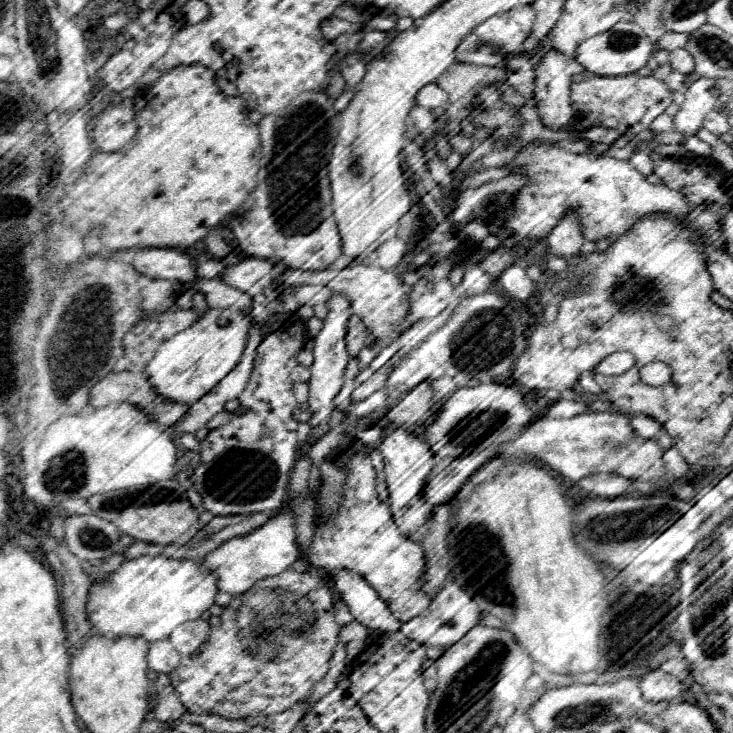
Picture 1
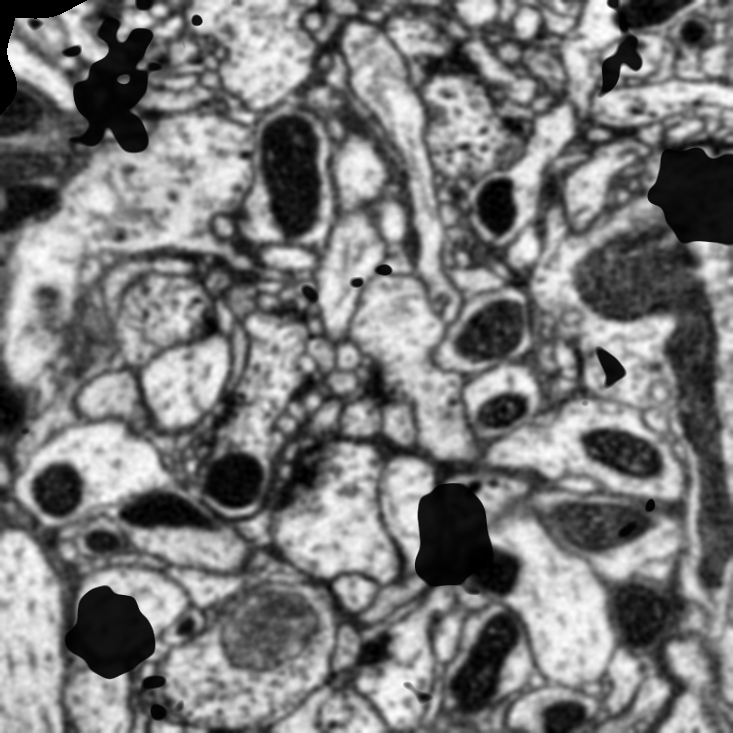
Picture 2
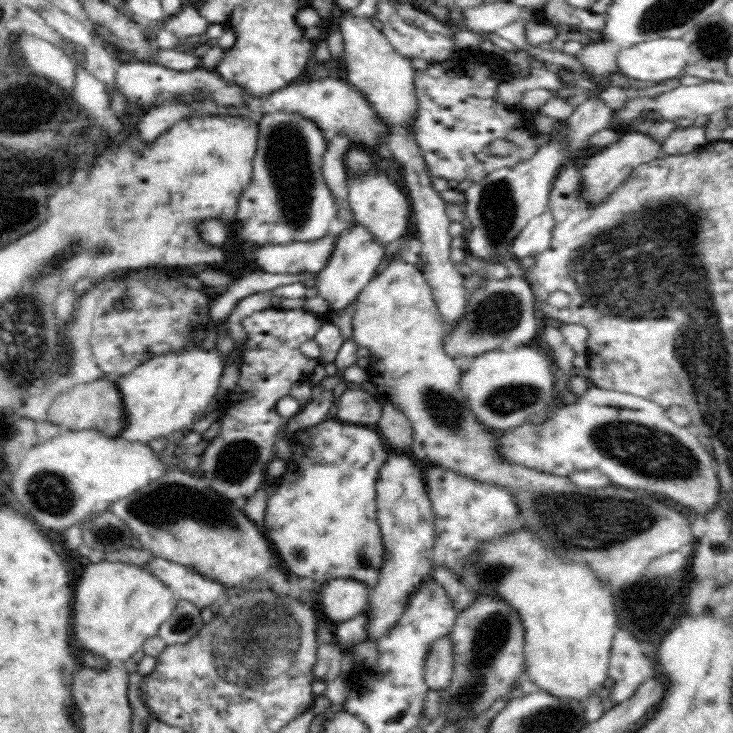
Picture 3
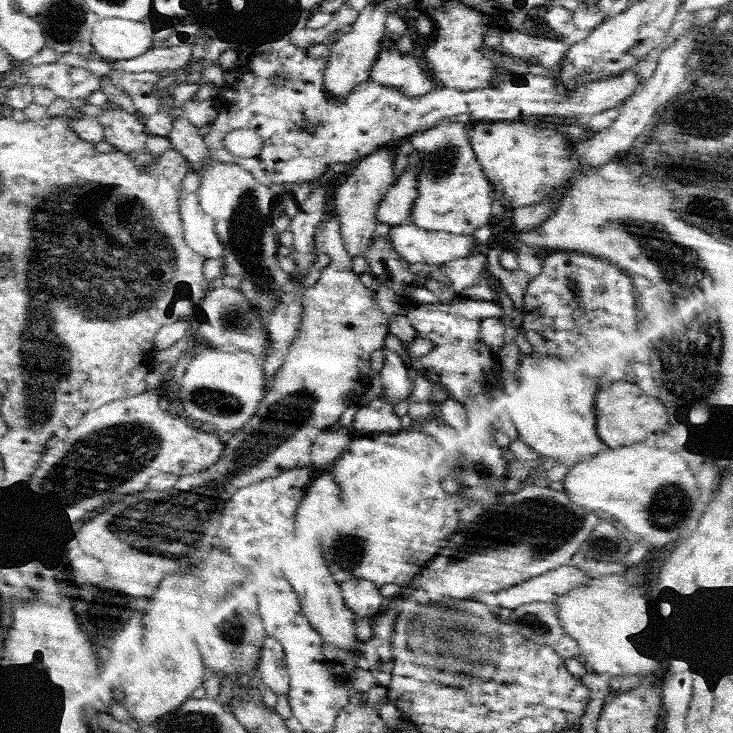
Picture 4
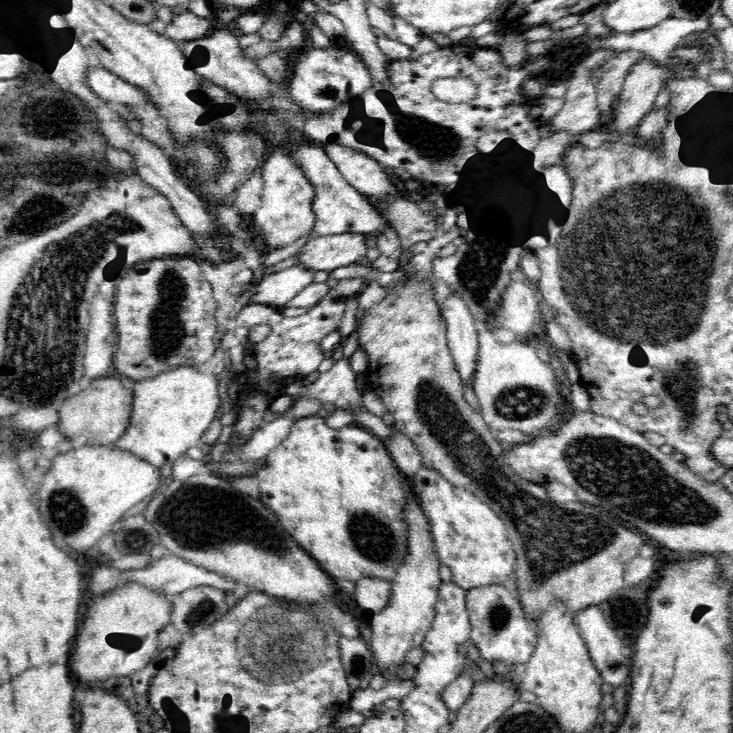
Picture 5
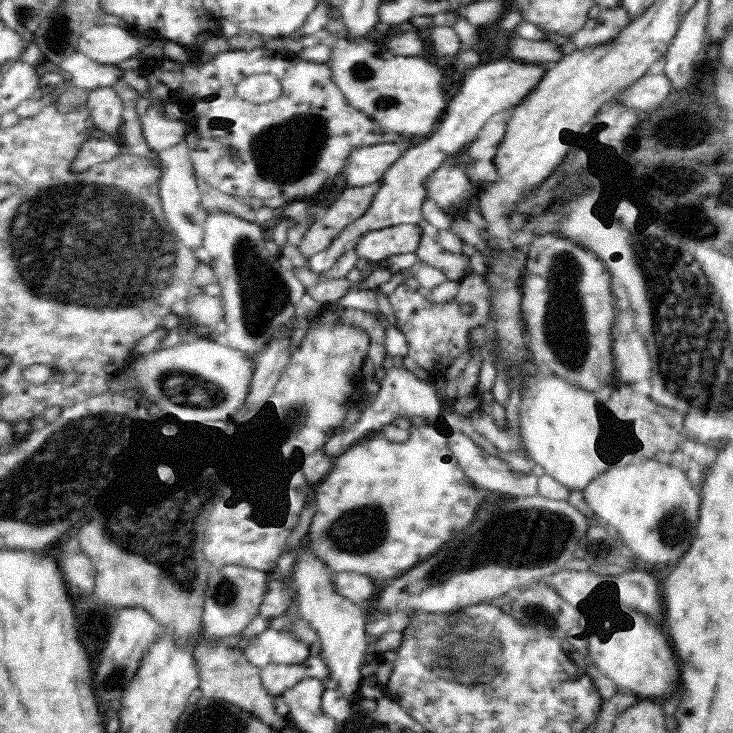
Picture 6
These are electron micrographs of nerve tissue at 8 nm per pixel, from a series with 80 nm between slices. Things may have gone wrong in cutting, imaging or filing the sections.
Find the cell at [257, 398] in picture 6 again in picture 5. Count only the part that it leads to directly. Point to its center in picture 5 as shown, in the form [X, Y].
[463, 340]

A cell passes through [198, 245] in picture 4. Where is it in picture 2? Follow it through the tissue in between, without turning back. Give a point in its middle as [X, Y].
[523, 254]

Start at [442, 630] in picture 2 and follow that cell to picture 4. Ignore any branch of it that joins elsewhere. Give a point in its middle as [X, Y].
[272, 673]

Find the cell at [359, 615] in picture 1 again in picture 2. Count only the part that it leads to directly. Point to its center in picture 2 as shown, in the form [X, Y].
[355, 591]

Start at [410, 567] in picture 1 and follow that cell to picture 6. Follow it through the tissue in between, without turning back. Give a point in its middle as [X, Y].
[385, 508]

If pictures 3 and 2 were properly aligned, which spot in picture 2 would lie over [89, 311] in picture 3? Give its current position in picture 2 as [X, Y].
[116, 295]

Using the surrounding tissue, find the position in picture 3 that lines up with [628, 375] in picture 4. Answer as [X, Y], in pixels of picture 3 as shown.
[80, 376]

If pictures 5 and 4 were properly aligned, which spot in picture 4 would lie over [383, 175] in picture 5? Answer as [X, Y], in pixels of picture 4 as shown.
[354, 172]

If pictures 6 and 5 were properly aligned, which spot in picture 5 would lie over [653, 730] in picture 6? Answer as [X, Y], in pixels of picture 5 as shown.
[90, 723]

